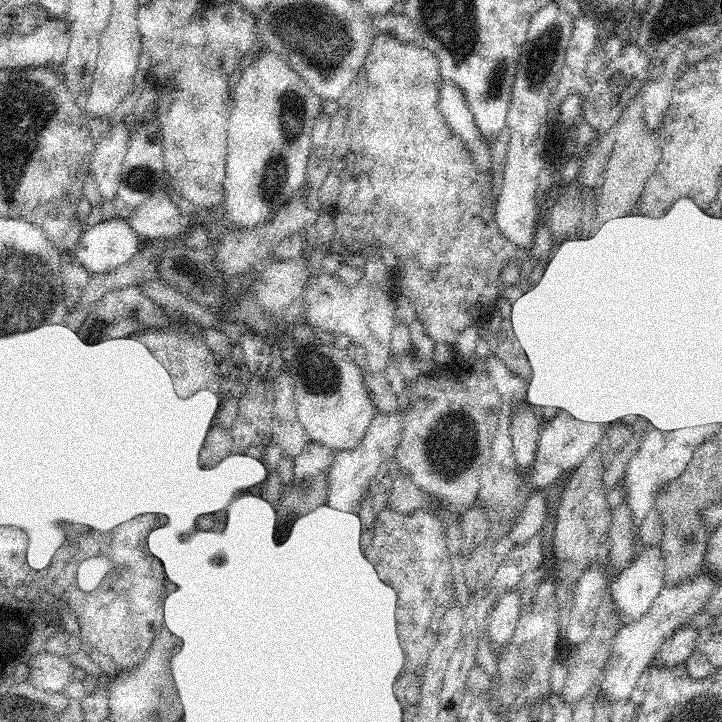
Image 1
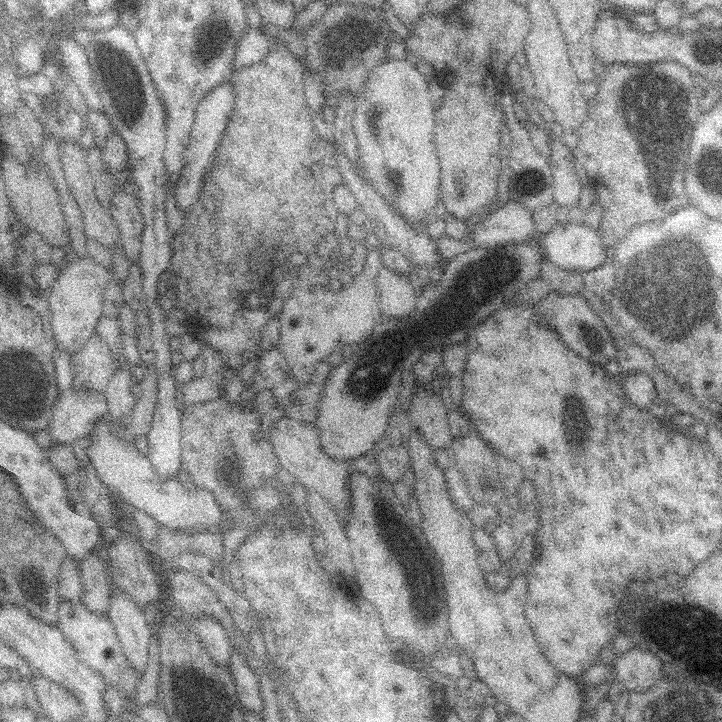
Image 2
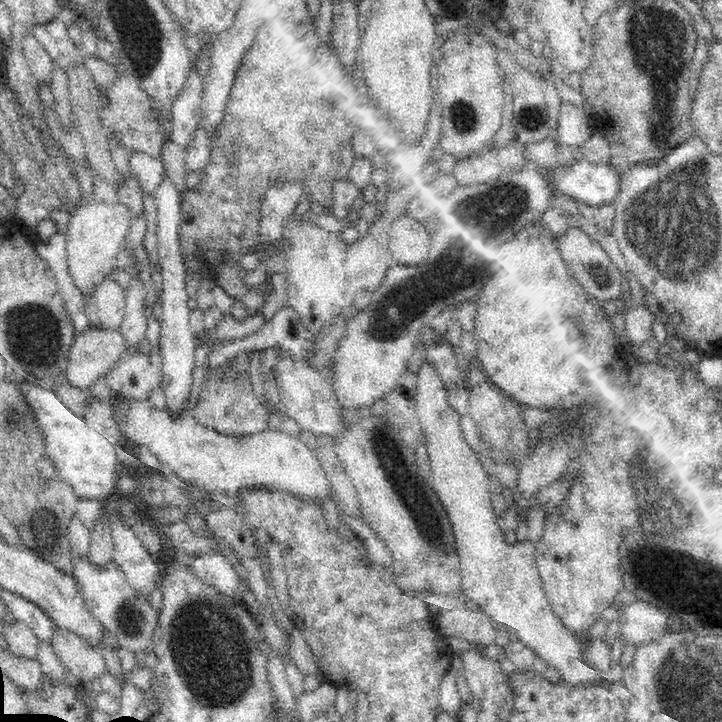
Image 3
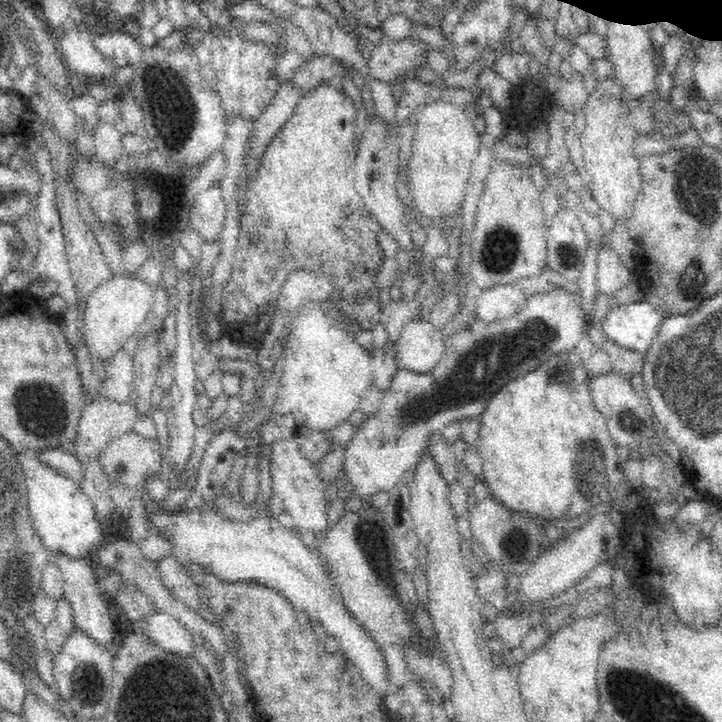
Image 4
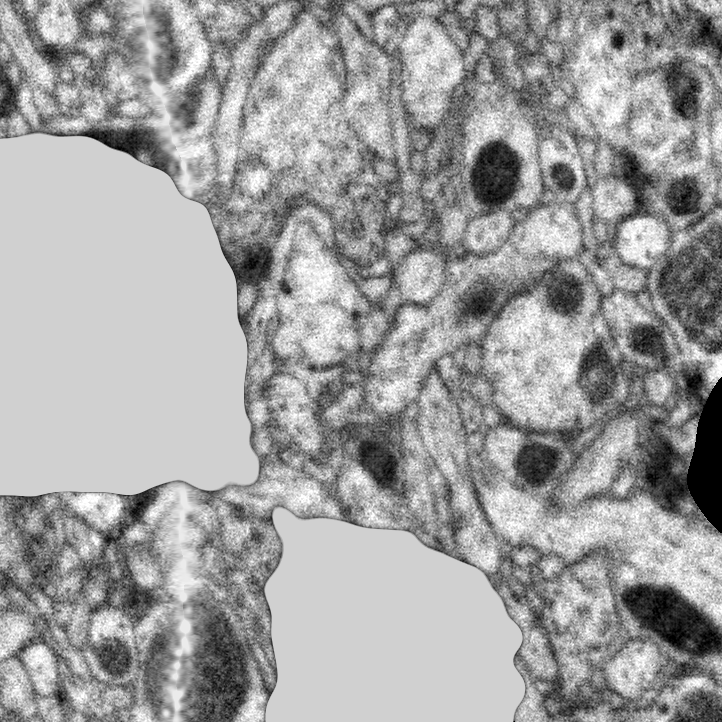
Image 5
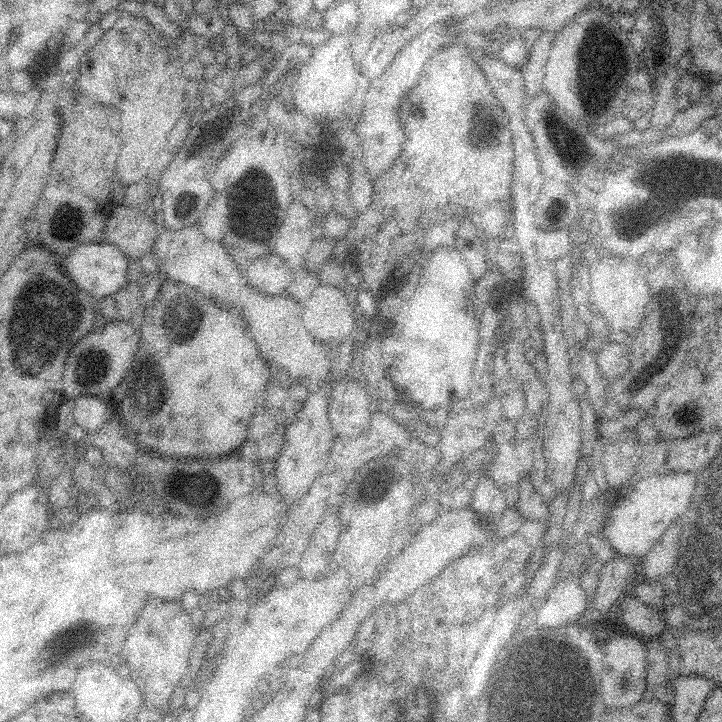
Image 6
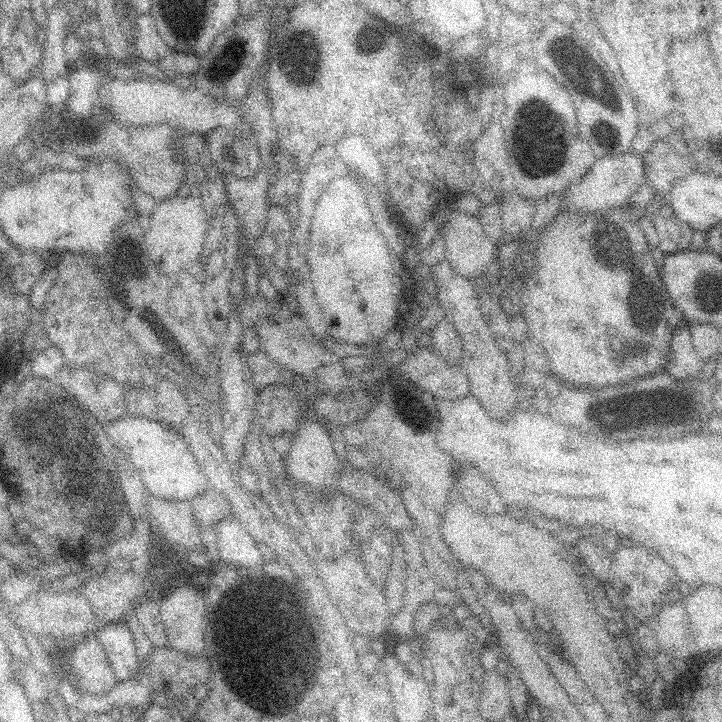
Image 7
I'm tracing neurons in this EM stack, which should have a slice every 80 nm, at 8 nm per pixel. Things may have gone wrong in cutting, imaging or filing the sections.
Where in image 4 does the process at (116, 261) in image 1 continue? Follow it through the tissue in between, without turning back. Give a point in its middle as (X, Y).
(637, 327)

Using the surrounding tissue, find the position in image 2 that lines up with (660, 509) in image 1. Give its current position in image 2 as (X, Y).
(55, 553)

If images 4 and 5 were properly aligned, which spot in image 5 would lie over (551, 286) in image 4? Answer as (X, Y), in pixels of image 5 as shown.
(545, 206)

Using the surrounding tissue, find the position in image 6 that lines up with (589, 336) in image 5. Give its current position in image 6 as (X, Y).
(158, 363)

